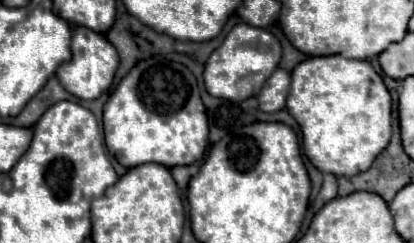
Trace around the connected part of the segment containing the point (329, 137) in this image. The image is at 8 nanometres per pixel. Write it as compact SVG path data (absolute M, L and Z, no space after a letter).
M324 55L298 63L292 71L288 111L302 129L306 157L322 173L356 175L366 171L392 137L390 93L364 59Z

